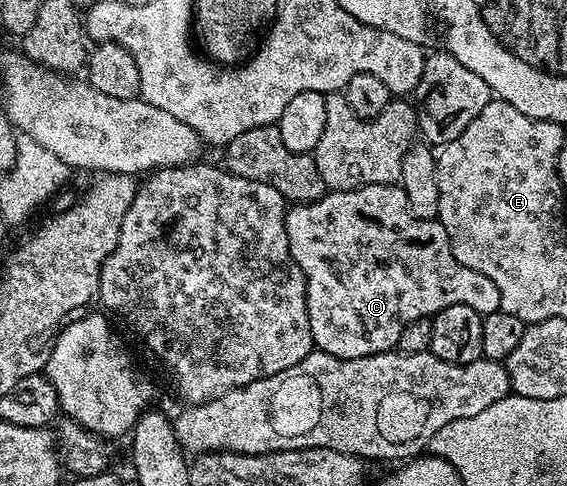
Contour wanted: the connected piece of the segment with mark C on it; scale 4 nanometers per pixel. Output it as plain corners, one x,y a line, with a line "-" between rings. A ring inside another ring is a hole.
389,183
388,185
364,185
351,191
327,190
316,201
311,203
294,203
286,213
286,228
288,229
288,245
296,265
306,278
306,304
308,305
308,325
312,325
312,337
314,346
324,353
332,353
341,359
352,357
368,357
381,351
392,351
397,348
400,341
400,333
404,333
404,325
408,325
417,319
430,319
437,313
448,309
448,305
468,305
476,309
481,315
491,315
500,308
500,289
484,273
476,273
476,269
468,269
456,261
452,253
452,245
444,225
435,219
418,219
413,215
409,207
408,197
401,186

